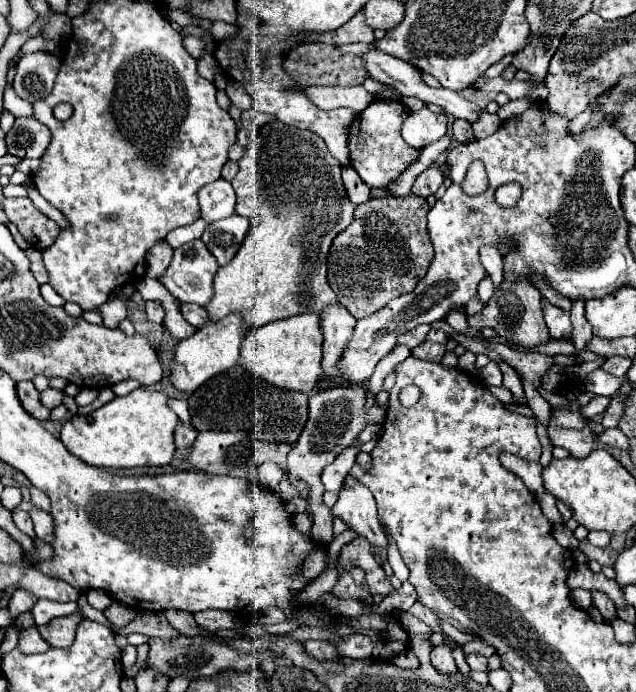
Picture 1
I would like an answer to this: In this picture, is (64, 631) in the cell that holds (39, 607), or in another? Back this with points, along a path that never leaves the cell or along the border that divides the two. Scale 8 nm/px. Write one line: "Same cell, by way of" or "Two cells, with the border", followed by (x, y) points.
Two cells, with the border (37, 627), (47, 625), (53, 619), (58, 617), (71, 616), (72, 614), (81, 614)

